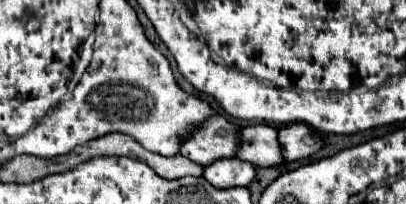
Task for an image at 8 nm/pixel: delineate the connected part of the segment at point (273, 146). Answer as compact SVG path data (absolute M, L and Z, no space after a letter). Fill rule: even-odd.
M247 125L239 129L237 159L249 161L255 167L273 167L283 163L279 155L277 129L271 125Z

